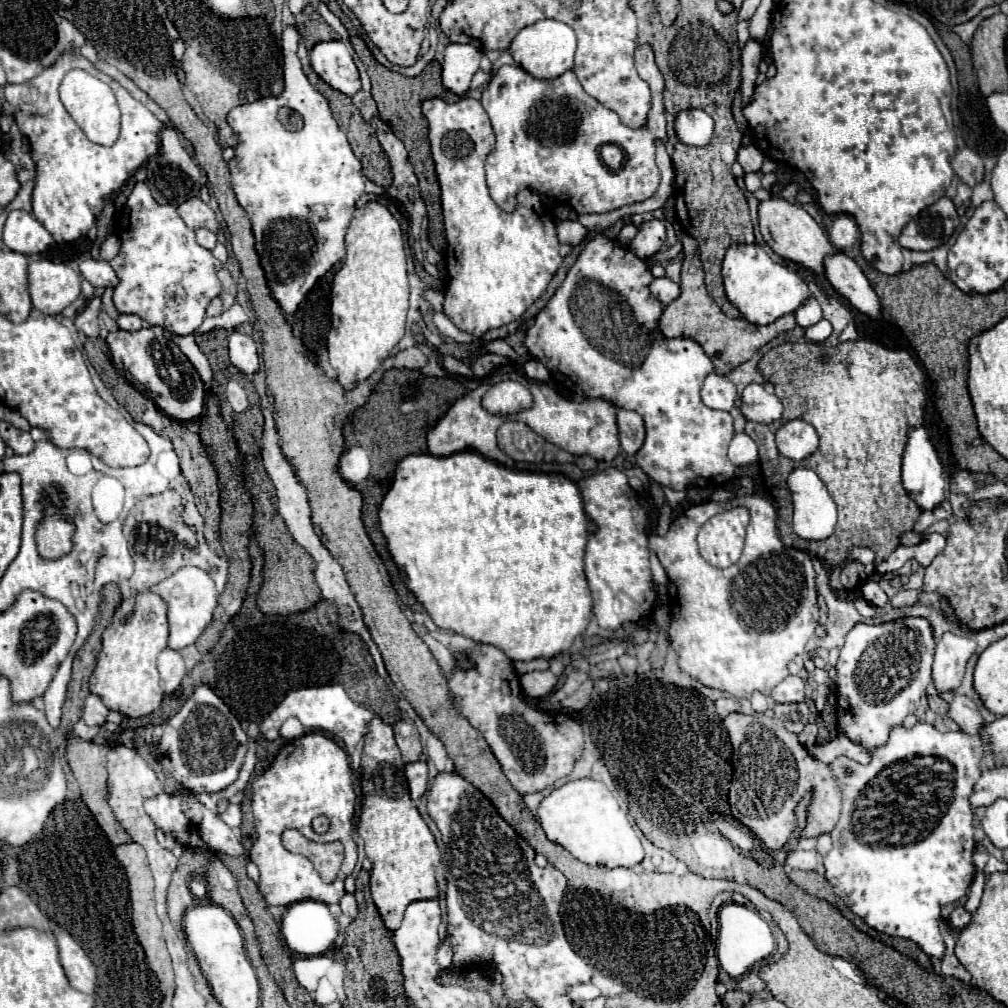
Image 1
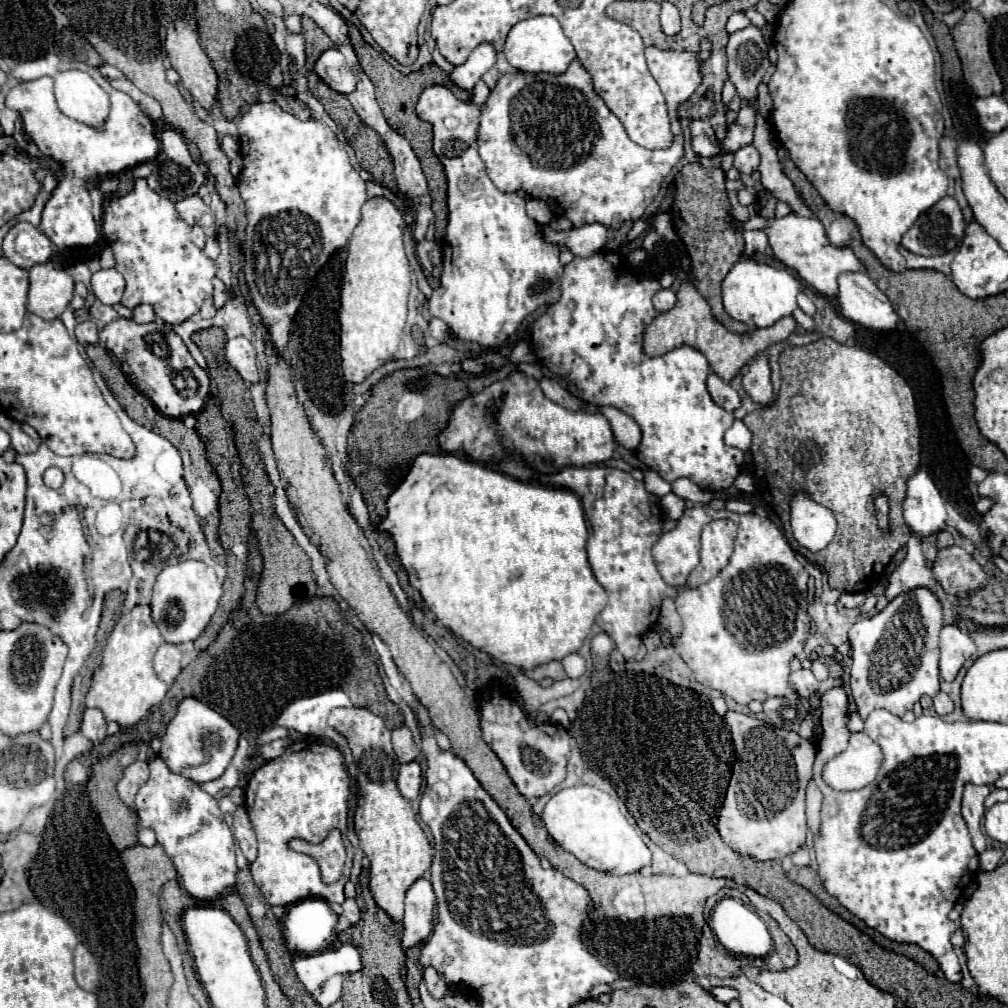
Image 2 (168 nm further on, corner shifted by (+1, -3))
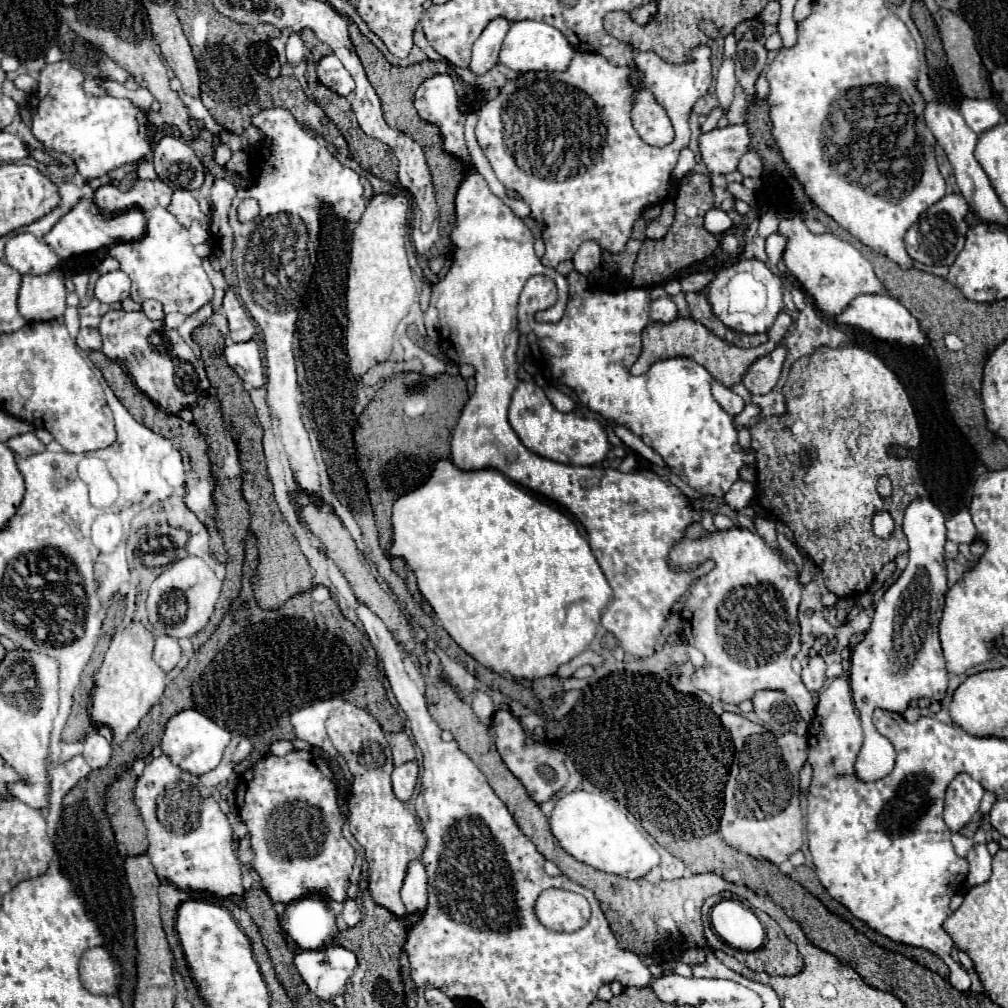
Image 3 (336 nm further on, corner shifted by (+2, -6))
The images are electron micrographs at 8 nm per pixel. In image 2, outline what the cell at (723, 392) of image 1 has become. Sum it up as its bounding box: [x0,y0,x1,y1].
[707,373,741,411]

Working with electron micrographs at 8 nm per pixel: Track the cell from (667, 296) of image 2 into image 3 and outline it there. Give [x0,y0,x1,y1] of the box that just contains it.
[650,296,678,322]

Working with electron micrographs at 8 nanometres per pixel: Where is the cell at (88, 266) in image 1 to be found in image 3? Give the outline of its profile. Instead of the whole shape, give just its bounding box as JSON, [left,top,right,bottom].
[96,270,130,304]

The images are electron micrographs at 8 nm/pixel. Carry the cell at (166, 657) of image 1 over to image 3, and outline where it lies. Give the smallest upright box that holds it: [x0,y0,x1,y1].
[154,636,180,672]

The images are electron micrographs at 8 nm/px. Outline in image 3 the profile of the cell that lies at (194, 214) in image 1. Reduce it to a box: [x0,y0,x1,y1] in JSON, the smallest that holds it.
[170,190,210,226]

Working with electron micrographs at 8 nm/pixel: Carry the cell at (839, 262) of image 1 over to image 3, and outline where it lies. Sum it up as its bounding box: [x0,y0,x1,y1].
[836,294,928,346]

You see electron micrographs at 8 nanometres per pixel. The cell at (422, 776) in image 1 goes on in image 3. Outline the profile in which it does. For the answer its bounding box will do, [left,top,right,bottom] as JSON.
[392,762,418,802]

